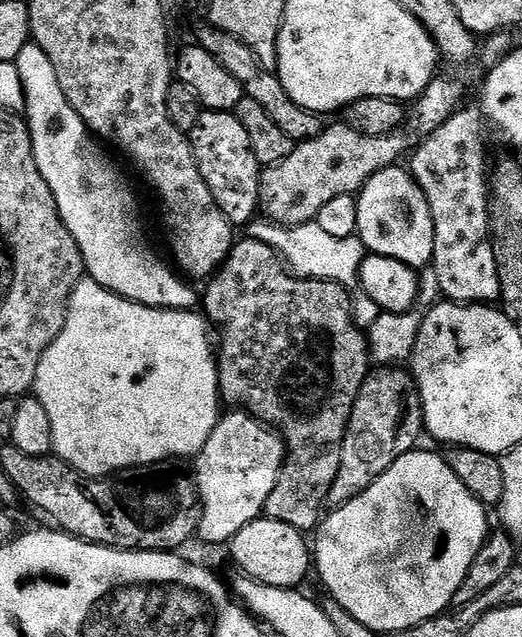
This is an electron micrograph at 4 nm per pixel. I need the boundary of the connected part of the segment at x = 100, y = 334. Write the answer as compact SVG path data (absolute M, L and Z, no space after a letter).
M84 277L69 300L61 336L41 356L33 394L49 412L54 453L92 480L137 466L190 459L205 448L221 417L219 363L209 323L190 310L158 310L131 302Z

